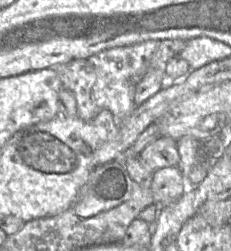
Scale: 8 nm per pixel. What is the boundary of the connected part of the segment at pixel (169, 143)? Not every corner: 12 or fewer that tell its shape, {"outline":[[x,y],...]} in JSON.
{"outline":[[159,137],[138,155],[153,172],[179,166],[177,142]]}

